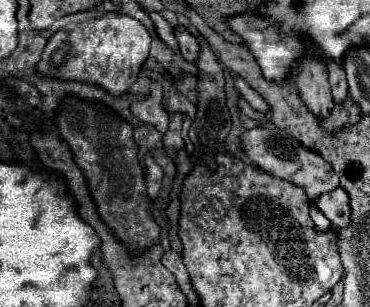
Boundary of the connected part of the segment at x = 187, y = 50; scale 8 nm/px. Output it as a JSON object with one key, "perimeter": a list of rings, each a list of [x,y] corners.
{"perimeter":[[[176,25],[176,27],[174,27],[174,35],[176,35],[176,39],[178,39],[178,47],[180,47],[182,57],[184,57],[186,61],[196,61],[198,51],[200,51],[196,37],[194,37],[194,35],[188,35],[184,25]]]}

